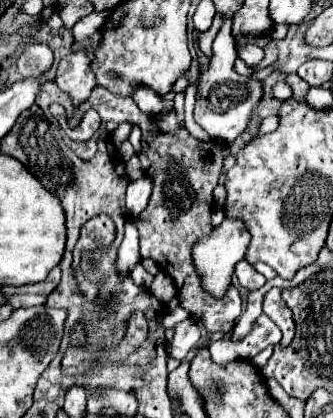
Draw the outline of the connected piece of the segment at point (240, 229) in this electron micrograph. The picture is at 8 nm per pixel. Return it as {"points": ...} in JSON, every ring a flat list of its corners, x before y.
{"points":[[224,218,224,222,214,228,212,236,200,240,196,246,194,246,194,264,200,272,200,278,202,278,202,284,204,288,212,294,212,296,222,296,228,288,228,282,232,282,232,272,234,272,234,266,244,258,244,252,250,244,250,232,244,224,244,220,240,218]]}

